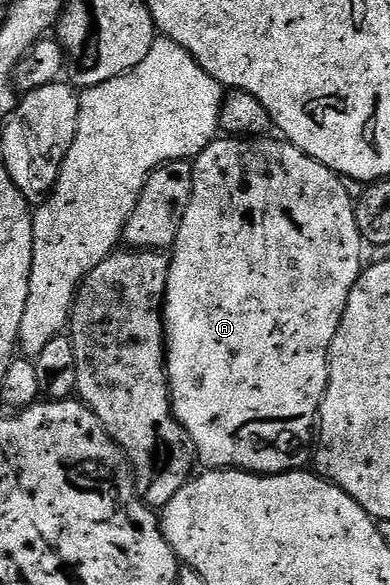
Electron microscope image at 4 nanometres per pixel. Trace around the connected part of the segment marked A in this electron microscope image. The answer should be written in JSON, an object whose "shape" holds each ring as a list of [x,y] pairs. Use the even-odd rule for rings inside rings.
{"shape":[[[218,137],[218,138],[216,138],[216,139],[214,139],[214,140],[213,140],[213,142],[212,142],[212,143],[209,143],[209,144],[208,144],[208,145],[207,145],[207,149],[203,149],[203,150],[202,150],[202,151],[201,151],[201,154],[200,154],[200,155],[198,155],[198,156],[197,156],[197,158],[196,158],[196,160],[195,160],[195,162],[194,162],[194,163],[193,163],[193,164],[192,164],[192,167],[191,167],[191,186],[190,186],[190,188],[189,188],[189,199],[188,199],[188,200],[187,200],[187,201],[186,201],[186,202],[185,202],[185,206],[184,206],[184,208],[183,208],[183,210],[182,210],[182,213],[181,213],[181,223],[180,223],[180,225],[179,225],[179,226],[178,226],[178,227],[177,227],[177,236],[176,236],[176,237],[175,237],[175,241],[174,241],[174,242],[173,242],[173,245],[172,245],[172,248],[171,248],[171,254],[170,254],[170,255],[169,255],[169,256],[168,256],[168,260],[169,260],[169,272],[168,272],[168,273],[167,273],[167,281],[166,281],[166,282],[165,282],[165,298],[164,298],[164,300],[163,300],[163,326],[164,326],[164,329],[165,329],[165,373],[166,373],[166,375],[168,375],[168,377],[169,377],[169,402],[170,402],[170,403],[172,403],[172,405],[173,405],[173,416],[175,416],[175,417],[176,417],[176,419],[177,419],[177,422],[178,422],[178,423],[180,423],[180,425],[181,425],[181,427],[182,427],[182,428],[183,428],[183,429],[184,429],[184,430],[185,430],[185,434],[186,434],[186,436],[187,436],[187,439],[188,439],[188,442],[189,442],[189,443],[190,443],[190,444],[191,444],[191,447],[192,447],[192,450],[193,450],[193,447],[194,447],[194,449],[195,449],[195,450],[197,450],[197,455],[198,455],[198,457],[199,457],[199,458],[201,458],[201,459],[202,459],[202,461],[203,461],[203,462],[205,462],[205,464],[204,464],[204,466],[205,466],[205,467],[206,467],[206,468],[209,468],[209,469],[240,469],[240,470],[242,470],[242,471],[251,471],[251,472],[254,472],[254,473],[256,473],[256,474],[258,474],[258,475],[276,475],[276,474],[278,474],[278,473],[280,473],[280,472],[283,472],[283,471],[288,471],[288,470],[290,470],[290,468],[292,468],[292,467],[293,467],[293,466],[294,466],[294,463],[293,463],[293,458],[295,458],[295,457],[296,457],[296,455],[297,455],[297,450],[299,450],[299,449],[300,449],[300,447],[301,447],[301,446],[303,446],[303,445],[304,445],[304,443],[305,443],[305,442],[307,442],[307,441],[308,441],[308,439],[309,439],[309,442],[310,442],[310,439],[311,439],[311,436],[312,436],[312,435],[313,435],[313,434],[314,434],[314,431],[315,431],[315,420],[316,420],[316,419],[317,419],[317,418],[318,418],[318,415],[319,415],[319,408],[320,408],[320,405],[321,405],[321,396],[322,396],[322,395],[324,395],[324,394],[325,394],[325,381],[326,381],[326,379],[327,379],[327,373],[328,373],[328,372],[329,372],[329,365],[328,365],[328,360],[329,360],[329,343],[330,343],[330,341],[332,341],[332,340],[333,340],[333,334],[335,334],[335,333],[336,333],[336,331],[337,331],[337,320],[338,320],[338,318],[339,318],[339,316],[340,316],[340,314],[341,314],[341,310],[342,310],[342,308],[344,308],[344,307],[345,307],[345,301],[346,301],[346,299],[347,299],[347,297],[348,297],[348,296],[349,296],[349,293],[350,293],[350,291],[351,291],[351,289],[352,289],[352,288],[353,288],[353,285],[354,285],[354,283],[355,283],[355,281],[356,281],[356,280],[357,280],[357,278],[358,278],[358,277],[359,277],[359,276],[361,276],[361,272],[362,272],[362,270],[363,270],[363,242],[362,242],[362,237],[361,237],[361,235],[360,235],[360,233],[359,233],[359,232],[358,232],[358,231],[357,231],[357,229],[356,229],[356,225],[355,225],[355,215],[354,215],[354,213],[353,213],[353,211],[354,211],[354,204],[355,204],[355,203],[354,203],[354,200],[353,200],[353,199],[352,199],[352,198],[351,198],[351,197],[350,197],[350,200],[349,200],[349,195],[348,195],[348,193],[347,193],[347,192],[345,192],[345,187],[346,187],[346,184],[345,184],[345,183],[344,183],[344,182],[342,182],[342,180],[341,180],[341,179],[340,179],[340,178],[339,178],[339,176],[338,176],[338,175],[336,175],[336,173],[334,173],[334,172],[333,172],[333,171],[332,171],[332,170],[331,170],[331,169],[327,169],[327,168],[326,168],[326,167],[325,167],[325,166],[324,166],[324,165],[323,165],[323,164],[321,164],[321,163],[320,163],[320,162],[319,162],[319,161],[315,161],[315,160],[314,160],[314,159],[312,159],[312,158],[311,158],[311,157],[307,157],[307,156],[306,156],[306,155],[305,155],[305,154],[304,154],[304,153],[303,153],[303,152],[301,152],[301,150],[299,150],[299,148],[297,148],[297,147],[294,147],[294,146],[293,146],[293,144],[292,144],[292,143],[290,143],[290,142],[288,142],[288,141],[282,141],[282,140],[281,140],[281,139],[280,139],[280,138],[277,138],[277,139],[278,139],[278,140],[277,140],[277,139],[267,139],[267,138],[268,138],[268,137],[245,137],[245,138],[241,138],[241,137]]]}

